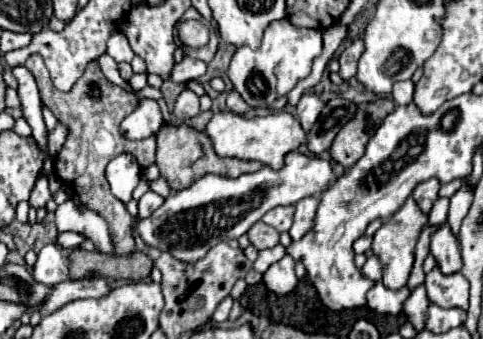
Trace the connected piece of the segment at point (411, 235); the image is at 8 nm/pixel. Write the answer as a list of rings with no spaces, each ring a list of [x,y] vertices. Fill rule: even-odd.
[[[407,198],[405,204],[373,234],[373,242],[371,242],[371,250],[373,254],[381,260],[383,264],[383,284],[387,288],[399,290],[405,286],[409,274],[411,274],[411,266],[413,266],[413,250],[415,250],[415,242],[425,226],[427,216],[417,208],[413,198]]]

